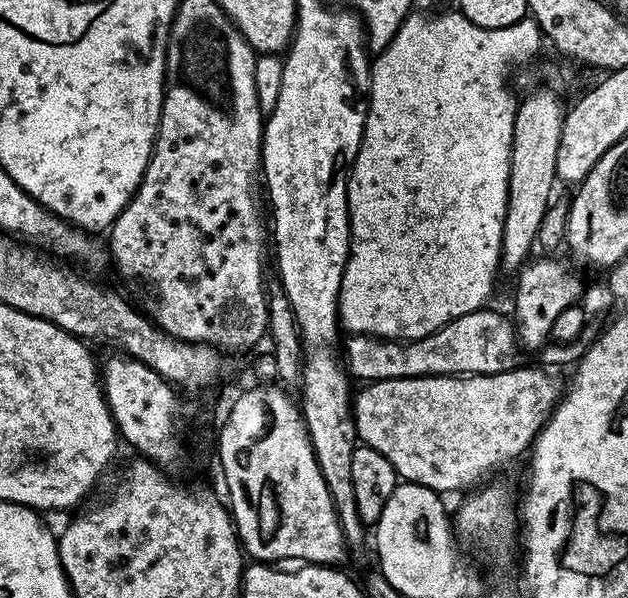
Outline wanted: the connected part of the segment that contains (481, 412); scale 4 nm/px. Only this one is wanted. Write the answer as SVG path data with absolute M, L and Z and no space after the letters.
M519 366L507 372L488 374L487 376L417 376L416 378L376 380L367 383L365 386L362 386L359 392L357 389L356 395L352 400L358 440L365 447L384 454L384 458L388 458L388 462L403 481L419 484L420 486L428 486L439 494L462 491L462 493L465 493L467 490L477 489L479 486L485 485L493 477L490 476L493 472L498 472L505 464L512 463L522 451L525 453L533 445L534 439L538 437L538 432L546 425L547 420L549 420L555 408L557 408L560 399L560 388L558 392L557 382L545 372L545 370L547 371L545 367L542 368Z

